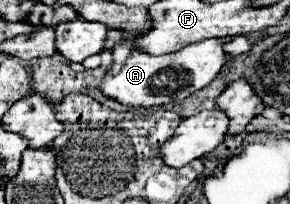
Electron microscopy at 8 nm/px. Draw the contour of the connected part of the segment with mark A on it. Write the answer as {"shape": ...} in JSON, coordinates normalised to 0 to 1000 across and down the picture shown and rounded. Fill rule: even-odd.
{"shape":[[[476,172],[421,191],[407,221],[393,221],[386,328],[366,348],[345,407],[345,446],[359,475],[379,475],[455,534],[517,534],[614,505],[655,456],[710,426],[786,299],[752,191],[710,191],[579,270],[503,270],[462,230],[469,181]]]}

